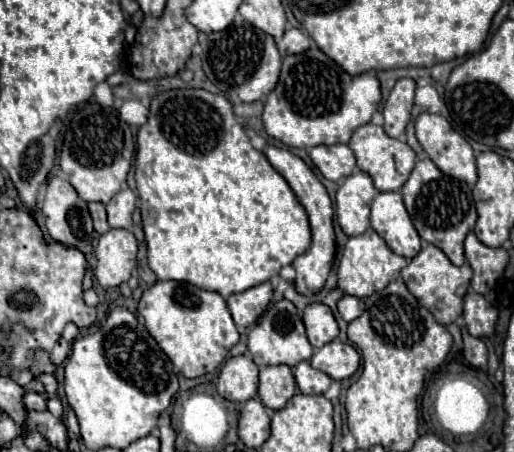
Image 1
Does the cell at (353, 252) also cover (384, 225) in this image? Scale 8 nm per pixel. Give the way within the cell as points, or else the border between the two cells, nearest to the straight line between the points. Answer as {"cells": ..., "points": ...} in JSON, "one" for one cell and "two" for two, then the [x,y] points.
{"cells":"two","points":[[371,228],[386,241],[388,247],[392,248],[392,251],[404,256],[408,261]]}

